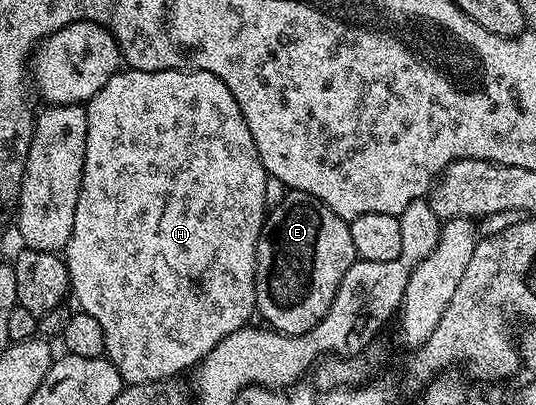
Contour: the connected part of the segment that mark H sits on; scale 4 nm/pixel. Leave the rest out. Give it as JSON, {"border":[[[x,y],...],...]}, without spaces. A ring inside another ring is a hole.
{"border":[[[126,68],[113,74],[107,83],[103,83],[101,90],[85,105],[87,115],[87,151],[83,159],[83,179],[79,187],[79,203],[75,203],[75,223],[73,224],[73,237],[67,242],[63,250],[65,265],[69,268],[69,288],[72,296],[77,296],[80,312],[99,319],[99,327],[103,327],[103,339],[105,340],[105,356],[116,367],[125,385],[138,385],[139,383],[151,383],[152,381],[168,381],[176,378],[177,373],[184,369],[192,370],[204,357],[227,335],[246,328],[250,324],[249,316],[254,316],[257,307],[257,240],[265,224],[267,206],[267,176],[263,163],[259,159],[259,151],[255,147],[255,139],[251,139],[251,131],[247,127],[247,119],[243,119],[243,111],[239,111],[239,103],[235,103],[235,95],[215,75],[211,75],[202,69],[186,71],[183,69],[168,69],[167,71],[139,71]]]}

